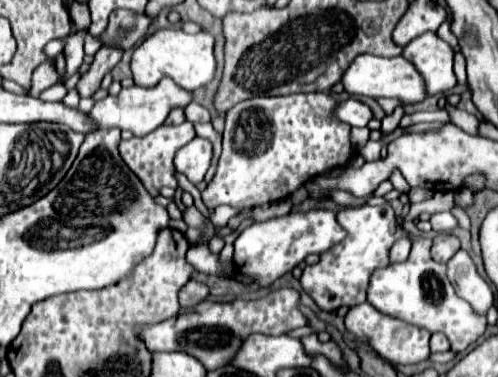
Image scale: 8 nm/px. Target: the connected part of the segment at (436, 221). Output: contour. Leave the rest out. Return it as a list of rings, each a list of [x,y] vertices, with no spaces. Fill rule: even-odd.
[[[439,212],[431,216],[431,224],[435,232],[451,232],[457,226],[457,218],[451,212]]]

